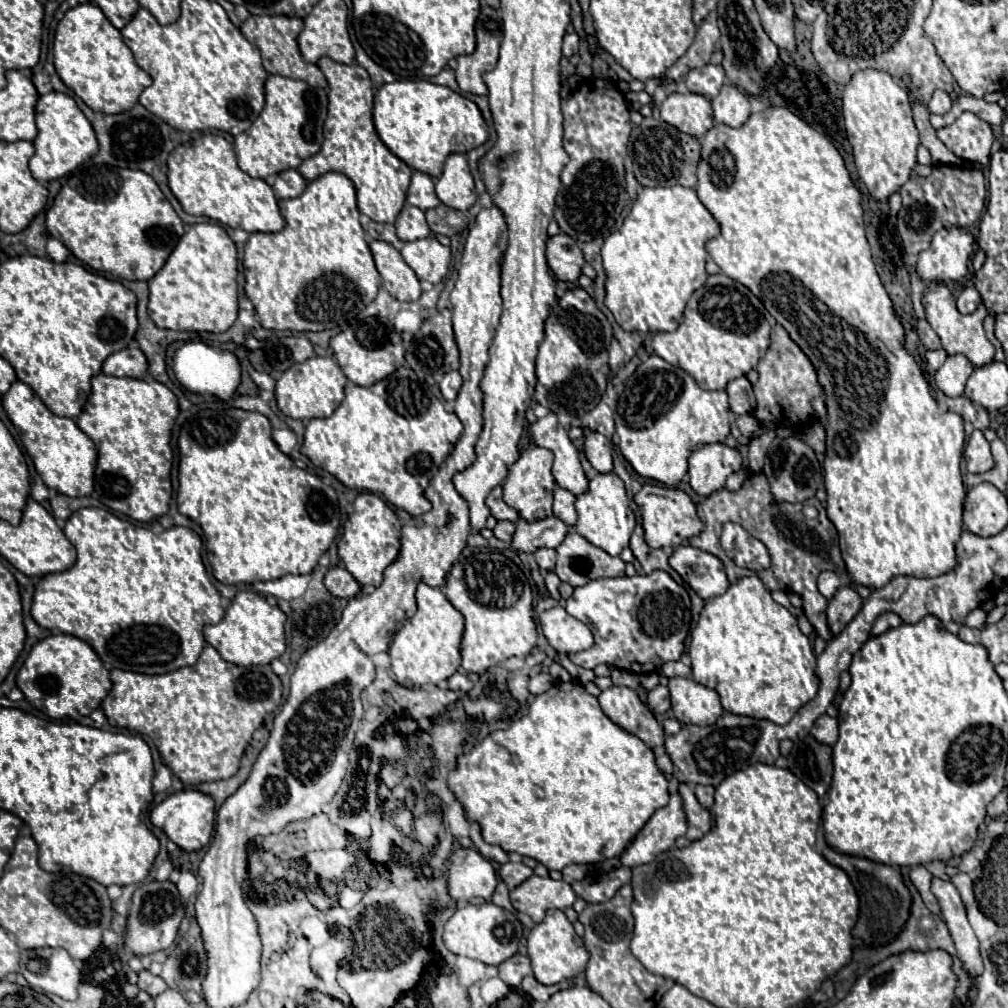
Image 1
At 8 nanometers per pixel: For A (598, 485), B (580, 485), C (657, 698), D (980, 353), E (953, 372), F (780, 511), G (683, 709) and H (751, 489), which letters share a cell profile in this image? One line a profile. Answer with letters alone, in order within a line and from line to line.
A
B
C
D
E
F H
G

